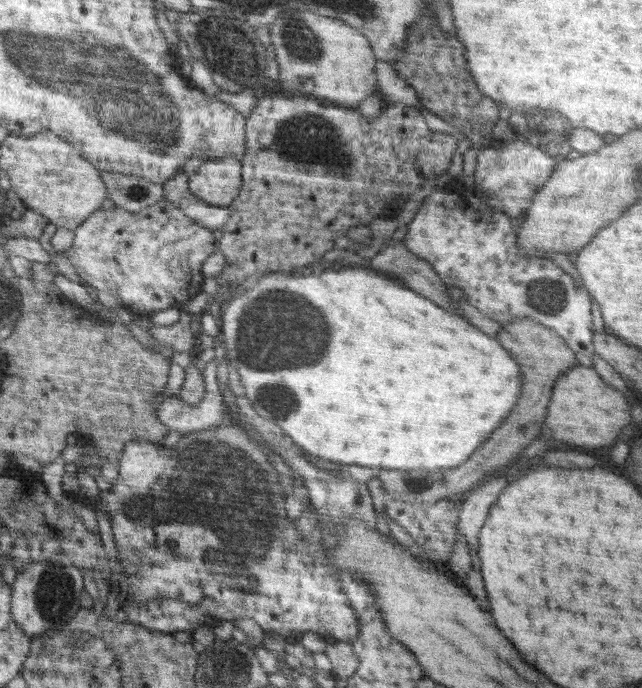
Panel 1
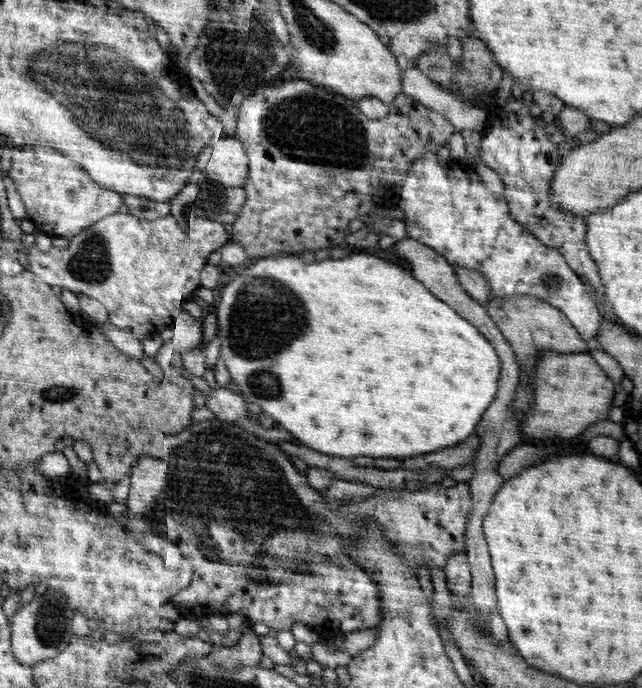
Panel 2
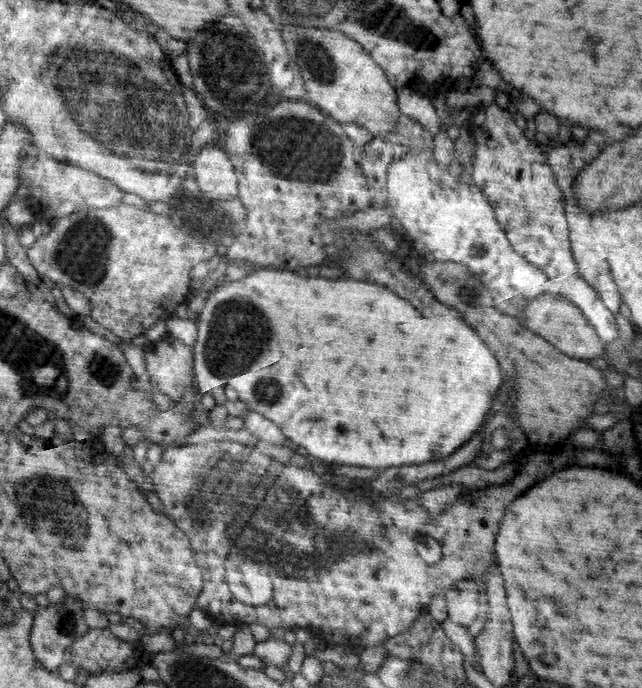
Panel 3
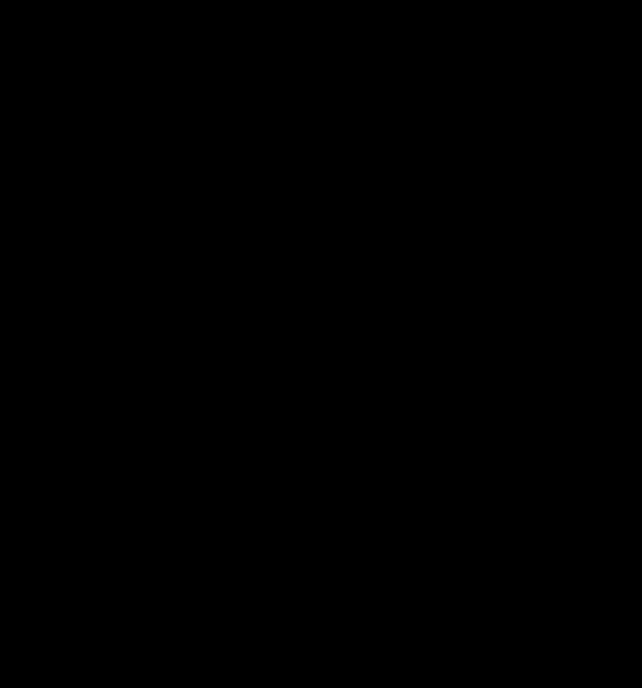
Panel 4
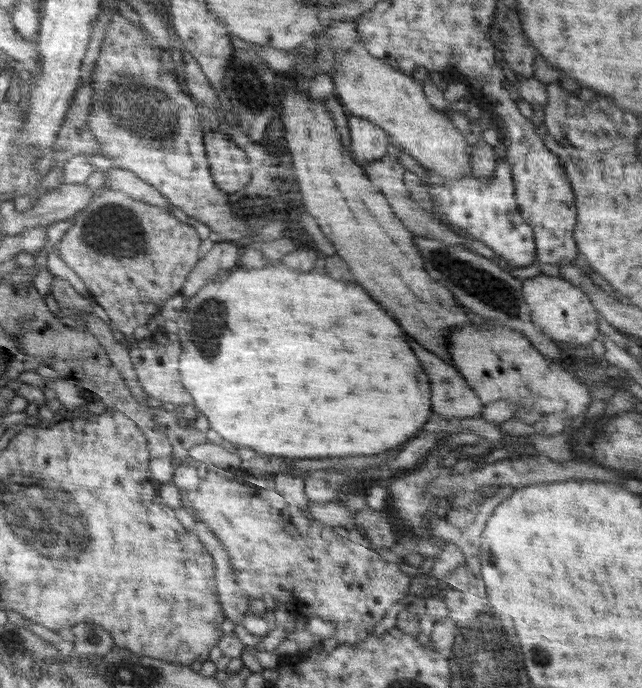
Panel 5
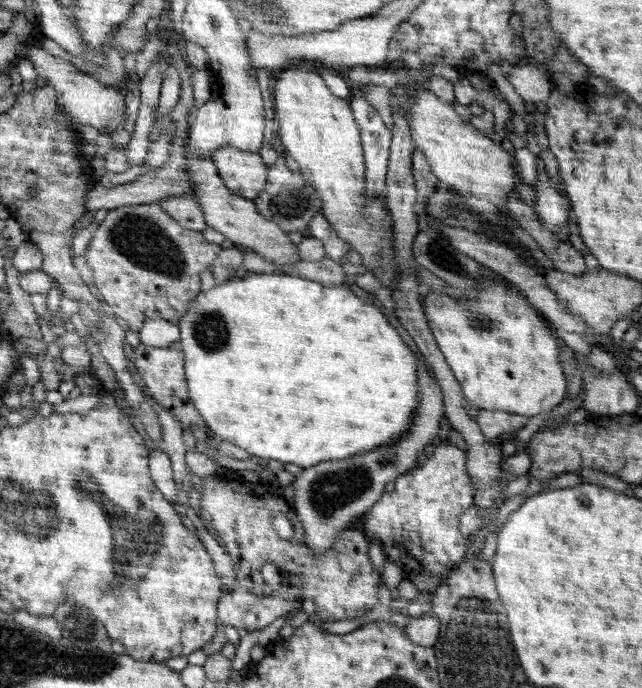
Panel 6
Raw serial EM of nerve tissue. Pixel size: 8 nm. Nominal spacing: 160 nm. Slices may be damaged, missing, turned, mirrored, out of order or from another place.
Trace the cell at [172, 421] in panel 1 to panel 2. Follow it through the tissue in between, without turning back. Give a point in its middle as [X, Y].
[226, 407]

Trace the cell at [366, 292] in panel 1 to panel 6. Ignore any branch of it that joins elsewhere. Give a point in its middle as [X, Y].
[297, 372]

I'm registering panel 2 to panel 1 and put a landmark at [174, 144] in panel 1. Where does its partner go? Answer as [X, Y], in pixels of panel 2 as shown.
[172, 156]

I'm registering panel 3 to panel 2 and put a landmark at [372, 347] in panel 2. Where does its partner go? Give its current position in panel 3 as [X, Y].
[384, 354]

